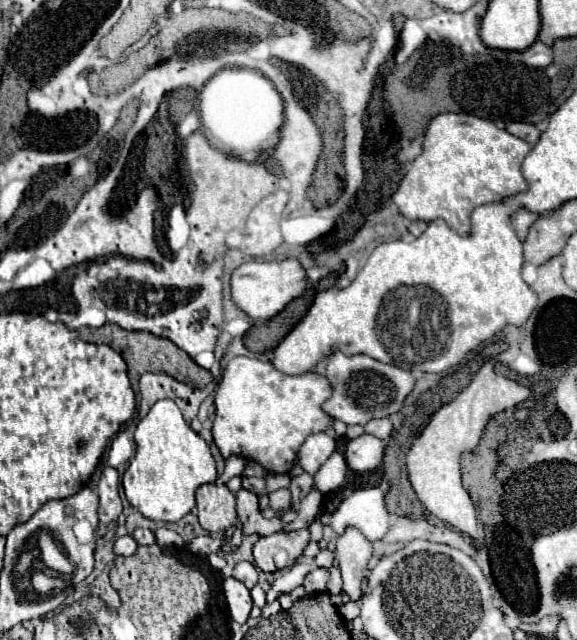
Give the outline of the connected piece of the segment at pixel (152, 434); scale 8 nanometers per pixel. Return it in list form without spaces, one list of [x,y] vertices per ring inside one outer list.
[[[159,400],[135,428],[137,454],[123,474],[123,490],[133,508],[155,522],[177,522],[195,506],[195,490],[217,480],[209,444],[189,428],[173,400]]]

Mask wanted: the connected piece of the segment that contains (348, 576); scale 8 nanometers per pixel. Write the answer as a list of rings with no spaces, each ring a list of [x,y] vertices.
[[[347,528],[347,532],[337,540],[335,560],[341,568],[343,592],[351,600],[359,600],[361,596],[361,580],[369,574],[367,562],[371,558],[371,552],[373,544],[355,528]]]

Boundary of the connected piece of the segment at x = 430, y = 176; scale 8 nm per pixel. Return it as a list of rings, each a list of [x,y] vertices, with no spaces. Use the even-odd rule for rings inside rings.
[[[439,114],[429,122],[423,142],[423,154],[411,162],[409,172],[401,180],[393,202],[399,206],[401,214],[409,220],[437,220],[443,218],[455,232],[469,236],[471,232],[471,212],[479,206],[507,200],[519,192],[525,192],[527,182],[521,174],[521,162],[529,154],[531,146],[509,134],[507,130],[497,128],[491,120],[483,120],[471,114]]]

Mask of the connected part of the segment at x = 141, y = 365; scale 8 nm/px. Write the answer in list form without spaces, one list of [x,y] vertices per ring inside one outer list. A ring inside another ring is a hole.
[[[105,324],[101,328],[77,328],[77,334],[85,342],[95,342],[95,344],[109,344],[115,352],[123,356],[129,368],[129,378],[133,388],[139,382],[139,376],[145,372],[165,372],[179,382],[185,382],[195,388],[205,388],[213,376],[209,370],[197,366],[187,352],[181,352],[171,340],[161,340],[161,336],[153,336],[151,332],[125,332],[125,328],[117,328],[117,324]]]

